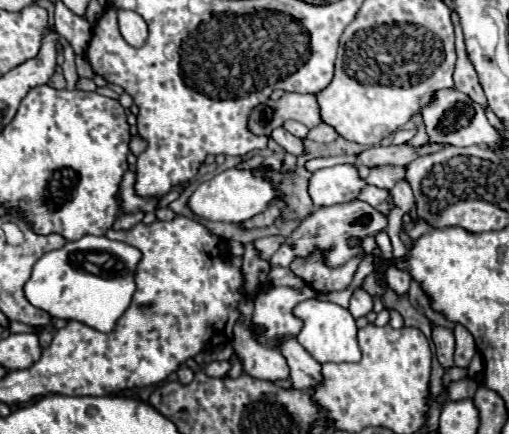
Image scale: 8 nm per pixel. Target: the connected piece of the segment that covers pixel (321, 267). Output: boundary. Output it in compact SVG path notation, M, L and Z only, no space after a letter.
M315 251L307 259L295 259L291 263L291 271L317 293L331 293L331 291L343 291L351 285L353 275L359 267L359 261L361 257L353 257L349 263L337 269L331 269L323 263L321 251Z

